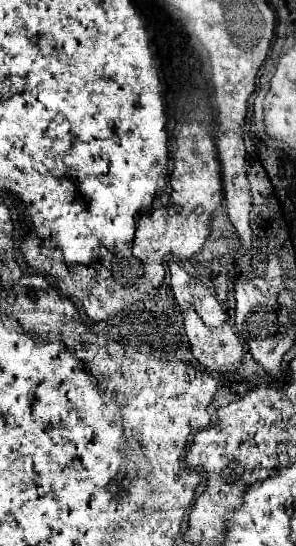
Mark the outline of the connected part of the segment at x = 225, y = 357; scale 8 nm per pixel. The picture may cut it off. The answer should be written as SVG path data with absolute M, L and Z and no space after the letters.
M183 309L183 327L195 361L215 373L231 373L241 365L243 345L233 329L225 323L219 329L209 329L191 309Z

